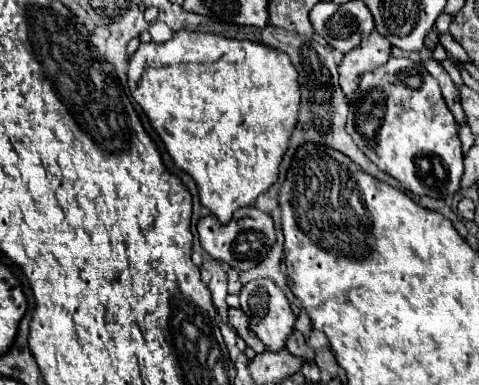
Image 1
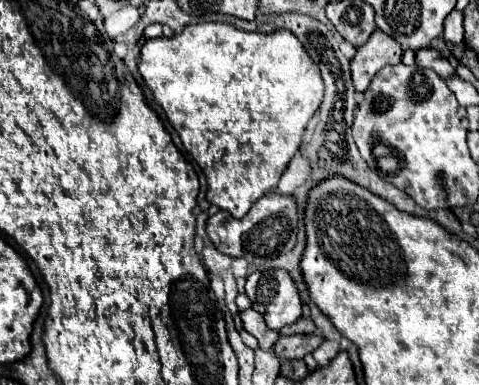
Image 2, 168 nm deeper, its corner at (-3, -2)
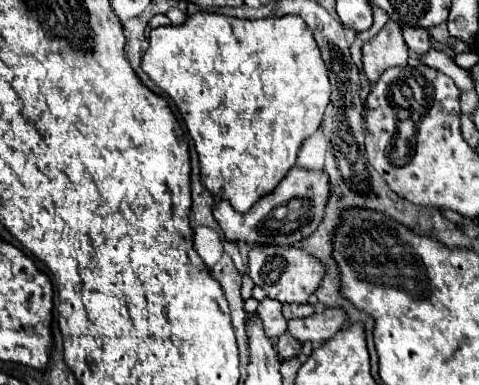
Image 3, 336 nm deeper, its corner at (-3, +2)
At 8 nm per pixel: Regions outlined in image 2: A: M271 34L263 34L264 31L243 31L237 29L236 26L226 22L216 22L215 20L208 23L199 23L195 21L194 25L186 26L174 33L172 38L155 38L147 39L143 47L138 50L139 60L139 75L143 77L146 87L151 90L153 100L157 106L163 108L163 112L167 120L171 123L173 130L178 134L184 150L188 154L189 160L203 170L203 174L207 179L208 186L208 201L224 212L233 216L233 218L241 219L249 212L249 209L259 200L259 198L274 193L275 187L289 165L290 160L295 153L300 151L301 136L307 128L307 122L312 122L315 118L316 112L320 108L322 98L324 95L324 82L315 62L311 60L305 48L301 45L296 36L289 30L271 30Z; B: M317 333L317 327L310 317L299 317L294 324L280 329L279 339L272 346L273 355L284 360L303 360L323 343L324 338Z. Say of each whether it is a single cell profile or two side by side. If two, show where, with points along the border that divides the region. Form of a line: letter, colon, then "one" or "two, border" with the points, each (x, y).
A: one
B: two, border (316, 334), (298, 334), (280, 335)

